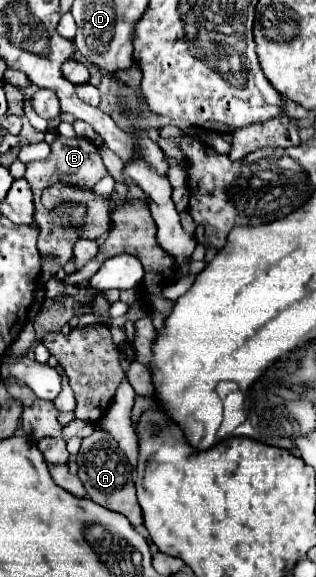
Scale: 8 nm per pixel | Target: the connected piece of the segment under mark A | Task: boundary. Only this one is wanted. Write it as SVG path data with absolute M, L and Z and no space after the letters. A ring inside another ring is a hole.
M95 430L91 436L83 438L81 450L77 454L79 464L79 478L87 490L87 496L97 502L99 506L105 506L113 512L123 514L133 526L143 524L141 508L135 496L135 482L133 482L133 468L129 466L125 454L119 450L115 438L109 432Z

